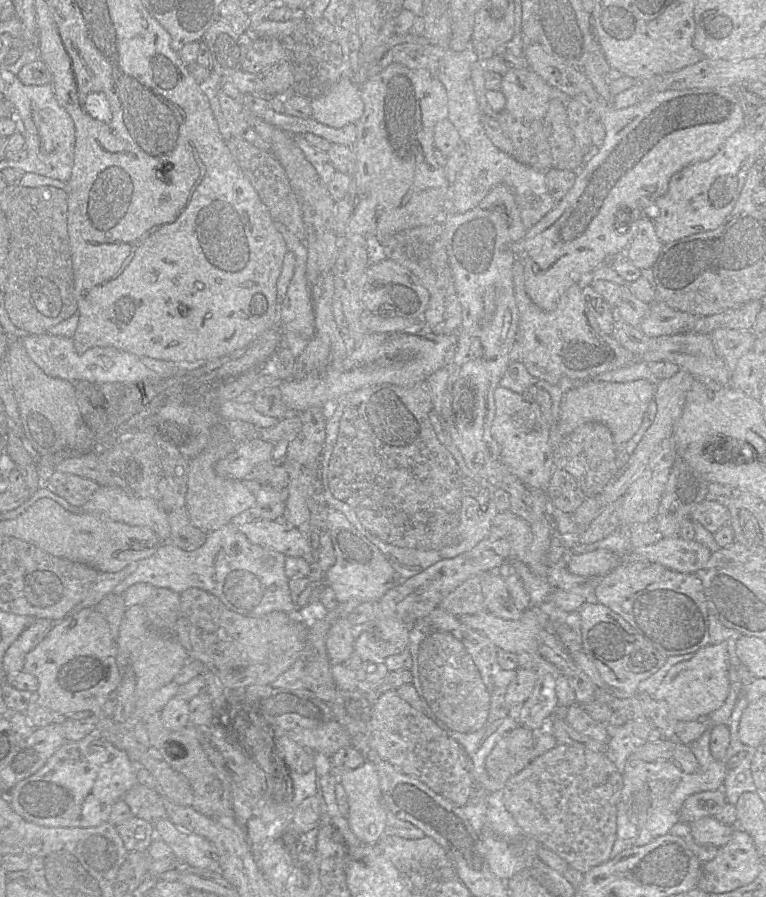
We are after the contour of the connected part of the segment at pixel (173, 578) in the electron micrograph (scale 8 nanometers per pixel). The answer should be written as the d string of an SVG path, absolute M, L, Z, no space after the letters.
M229 524L220 530L208 533L204 545L195 551L187 552L170 543L163 543L153 556L133 562L119 572L100 572L88 596L69 614L96 607L110 593L123 595L137 583L147 583L155 588L165 588L178 594L198 588L216 596L229 610L250 618L258 618L271 612L291 613L296 607L290 596L290 580L285 575L286 558L280 552L252 544L240 531L239 526Z

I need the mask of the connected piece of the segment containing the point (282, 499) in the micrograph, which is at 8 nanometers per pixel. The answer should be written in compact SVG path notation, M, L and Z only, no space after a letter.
M243 480L243 482L256 499L254 506L249 509L255 521L282 520L288 498L287 488L275 489L268 483L256 480Z

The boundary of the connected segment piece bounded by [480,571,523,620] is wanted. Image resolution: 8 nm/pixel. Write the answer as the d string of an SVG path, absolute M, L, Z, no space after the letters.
M488 571L480 575L488 612L506 620L519 619L523 611L514 604L503 576L498 571Z

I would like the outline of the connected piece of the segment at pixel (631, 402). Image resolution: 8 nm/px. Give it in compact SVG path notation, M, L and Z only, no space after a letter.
M645 379L620 383L585 381L563 395L557 430L566 435L585 422L600 422L610 429L618 448L624 448L625 443L639 429L648 404L654 397L655 387Z

